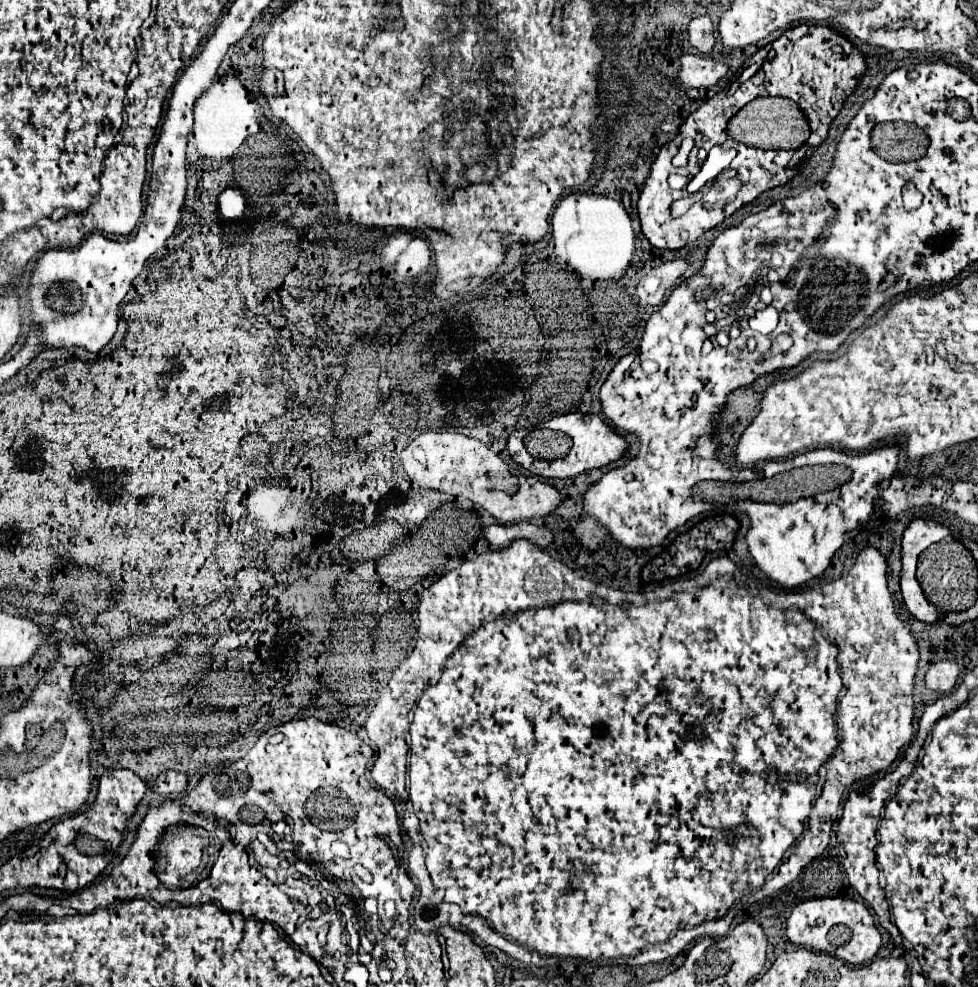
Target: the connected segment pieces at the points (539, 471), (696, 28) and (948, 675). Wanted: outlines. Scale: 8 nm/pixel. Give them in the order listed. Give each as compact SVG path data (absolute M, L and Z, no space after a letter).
M566 413L566 415L550 419L546 423L546 427L564 431L572 439L572 449L564 459L544 461L544 459L536 459L536 457L524 457L524 445L522 445L524 433L514 433L508 441L508 451L510 451L512 459L516 463L520 463L524 469L528 469L532 475L538 475L538 477L544 477L544 479L566 479L566 477L586 473L590 469L610 465L612 461L618 461L630 447L630 443L622 435L612 431L598 415L592 415L592 413Z
M696 17L688 25L688 41L700 53L710 53L712 47L716 45L714 31L716 29L714 29L714 23L710 17Z
M938 661L932 663L926 673L926 687L936 693L950 693L958 681L958 665L956 661Z

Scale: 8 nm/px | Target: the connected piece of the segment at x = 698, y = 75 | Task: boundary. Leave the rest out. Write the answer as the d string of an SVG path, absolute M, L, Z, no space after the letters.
M694 53L680 57L680 81L696 89L718 85L728 75L728 71L730 67L726 63L704 59Z

